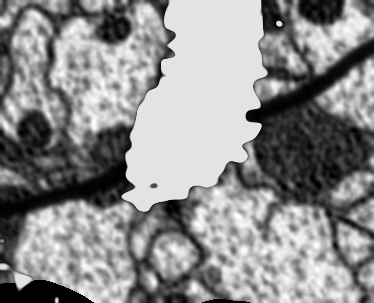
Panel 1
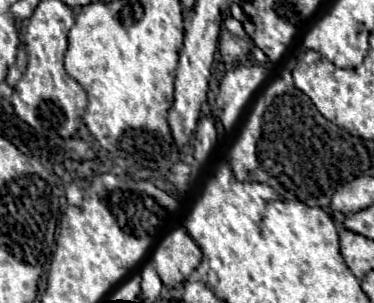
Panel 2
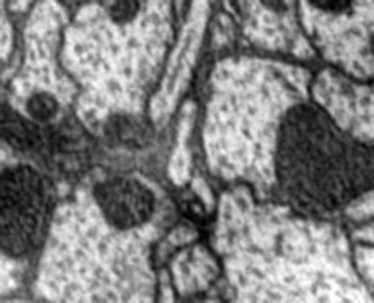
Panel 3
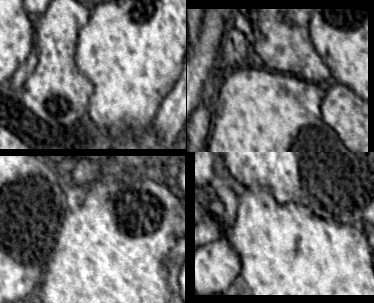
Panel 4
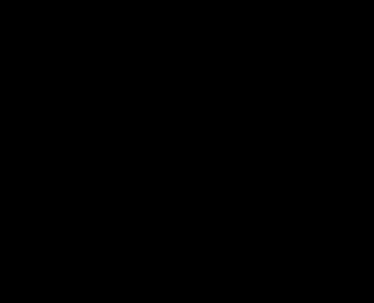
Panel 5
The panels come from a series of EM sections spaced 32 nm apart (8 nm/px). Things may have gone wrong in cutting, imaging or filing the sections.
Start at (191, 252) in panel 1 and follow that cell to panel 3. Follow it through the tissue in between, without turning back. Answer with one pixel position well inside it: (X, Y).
(193, 269)

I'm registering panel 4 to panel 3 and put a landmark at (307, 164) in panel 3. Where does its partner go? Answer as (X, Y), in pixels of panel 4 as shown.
(329, 166)

